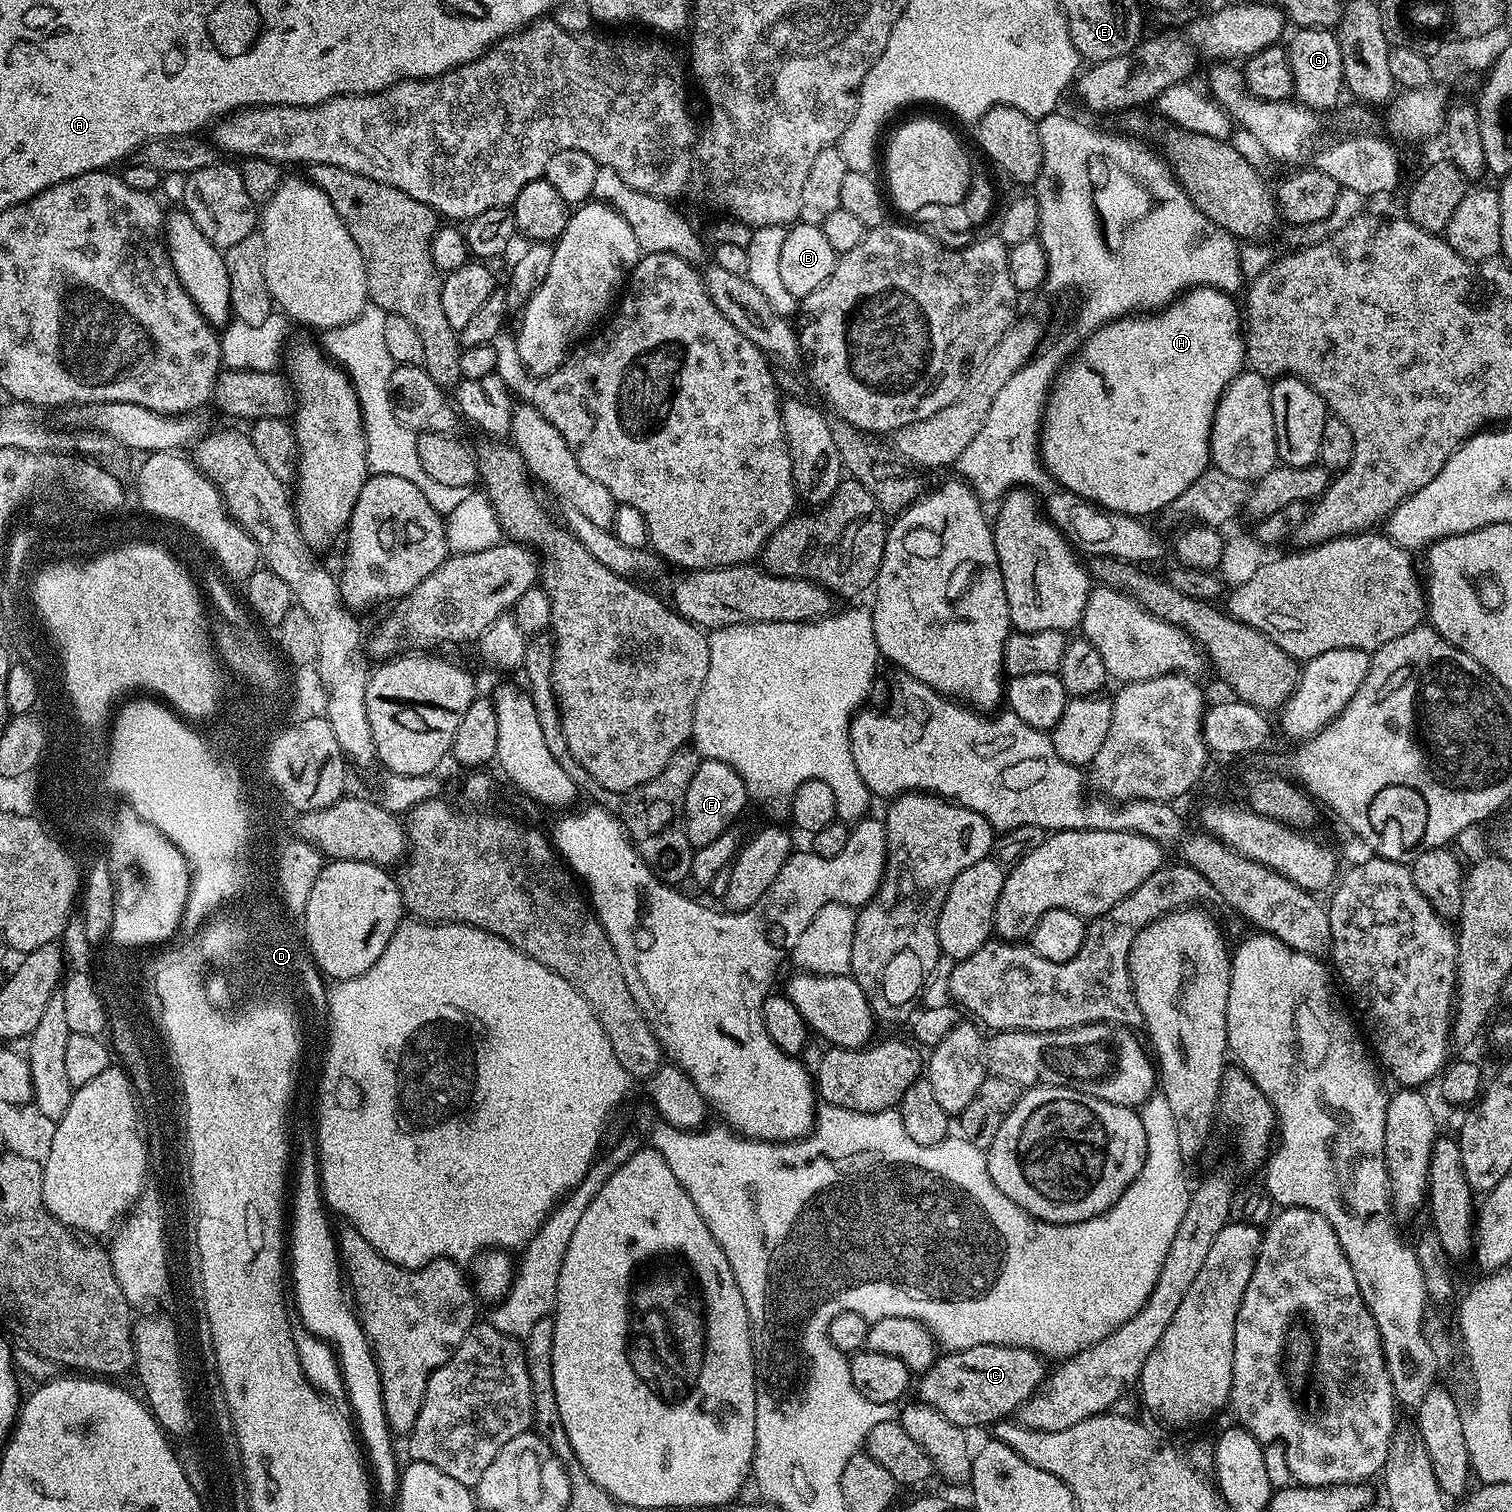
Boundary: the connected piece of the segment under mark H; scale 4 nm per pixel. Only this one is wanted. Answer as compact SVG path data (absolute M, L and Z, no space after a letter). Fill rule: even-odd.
M1193 286L1176 297L1171 304L1159 310L1148 310L1143 314L1129 314L1111 320L1083 337L1084 345L1072 361L1065 363L1052 381L1050 395L1044 407L1043 423L1040 426L1039 456L1050 475L1065 492L1078 494L1092 504L1107 508L1109 512L1121 512L1127 516L1148 518L1151 512L1167 509L1203 472L1210 467L1210 430L1217 402L1226 386L1245 367L1242 308L1235 304L1233 297L1221 288Z

